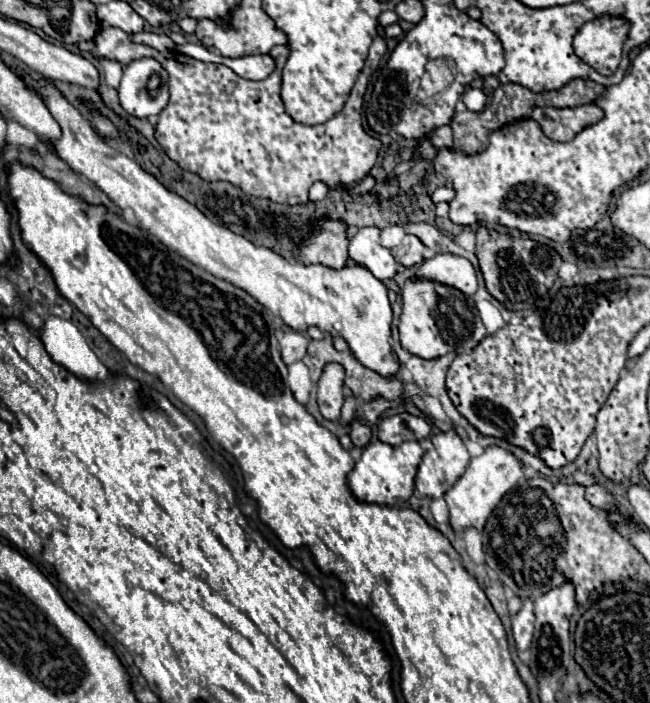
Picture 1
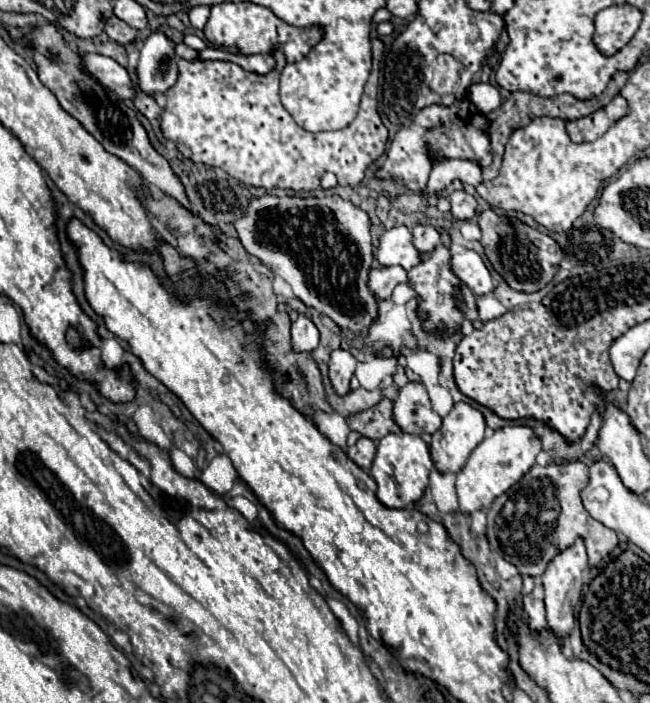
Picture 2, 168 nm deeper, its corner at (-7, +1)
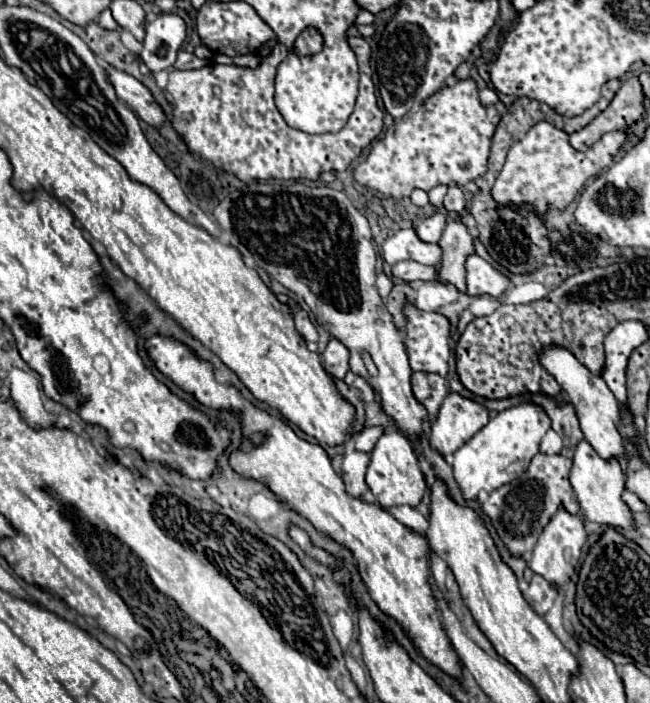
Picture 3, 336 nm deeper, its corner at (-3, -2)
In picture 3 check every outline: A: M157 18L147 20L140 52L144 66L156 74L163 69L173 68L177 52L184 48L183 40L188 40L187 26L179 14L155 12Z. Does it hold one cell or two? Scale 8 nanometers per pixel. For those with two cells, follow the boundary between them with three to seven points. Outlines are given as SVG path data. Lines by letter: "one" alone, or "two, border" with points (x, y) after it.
A: one

